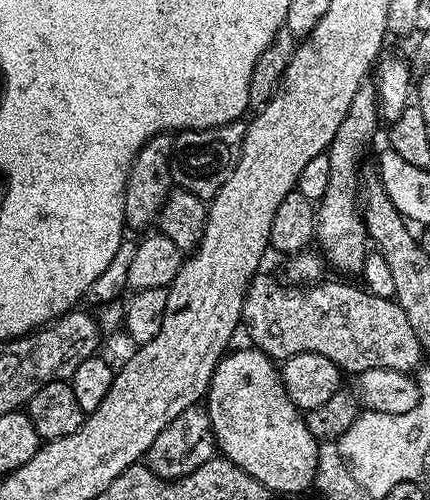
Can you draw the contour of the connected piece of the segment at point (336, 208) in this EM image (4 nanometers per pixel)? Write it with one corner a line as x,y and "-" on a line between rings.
371,81
363,82
354,92
354,101
346,111
346,120
338,127
334,140
326,151
330,160
330,184
318,200
318,221
315,241
325,263
337,270
337,275
359,275
364,268
364,260
370,253
368,230
362,217
362,177
360,178
360,157
376,134
376,125
381,125
380,103
376,100
376,87

